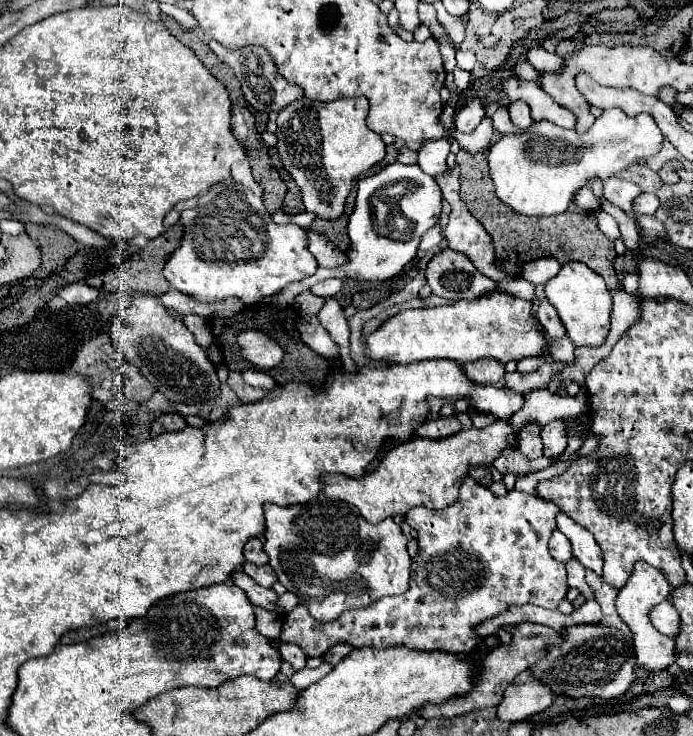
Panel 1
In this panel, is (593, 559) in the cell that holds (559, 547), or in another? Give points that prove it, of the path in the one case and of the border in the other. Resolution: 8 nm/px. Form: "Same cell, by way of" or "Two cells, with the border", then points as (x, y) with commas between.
Two cells, with the border (557, 528), (570, 540), (573, 556)

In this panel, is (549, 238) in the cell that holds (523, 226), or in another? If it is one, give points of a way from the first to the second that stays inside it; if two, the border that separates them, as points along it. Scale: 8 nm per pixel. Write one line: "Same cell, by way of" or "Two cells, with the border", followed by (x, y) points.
Same cell, by way of (536, 230)

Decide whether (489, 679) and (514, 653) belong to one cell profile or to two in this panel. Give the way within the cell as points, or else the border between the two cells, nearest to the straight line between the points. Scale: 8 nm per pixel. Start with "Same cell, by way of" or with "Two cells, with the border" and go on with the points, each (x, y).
Same cell, by way of (504, 668)

